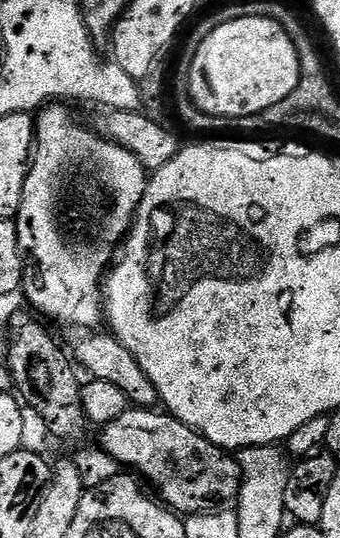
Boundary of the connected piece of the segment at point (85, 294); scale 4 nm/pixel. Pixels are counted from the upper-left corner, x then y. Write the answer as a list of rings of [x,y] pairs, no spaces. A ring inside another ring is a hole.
[[[62,103],[51,104],[49,107],[43,108],[36,117],[36,148],[32,154],[30,174],[26,176],[24,199],[20,203],[20,211],[16,218],[22,252],[32,266],[26,270],[24,294],[26,293],[27,299],[43,313],[43,315],[41,314],[43,318],[51,317],[52,320],[66,325],[65,327],[94,331],[101,326],[98,324],[101,321],[103,324],[104,321],[104,278],[107,276],[122,242],[126,240],[126,234],[130,232],[130,226],[134,224],[134,217],[138,214],[138,208],[144,199],[148,170],[142,165],[140,159],[136,159],[136,155],[132,155],[132,151],[128,151],[123,145],[111,141],[109,137],[101,132],[98,132],[99,134],[93,133],[88,126],[81,125],[64,106],[65,104]]]

